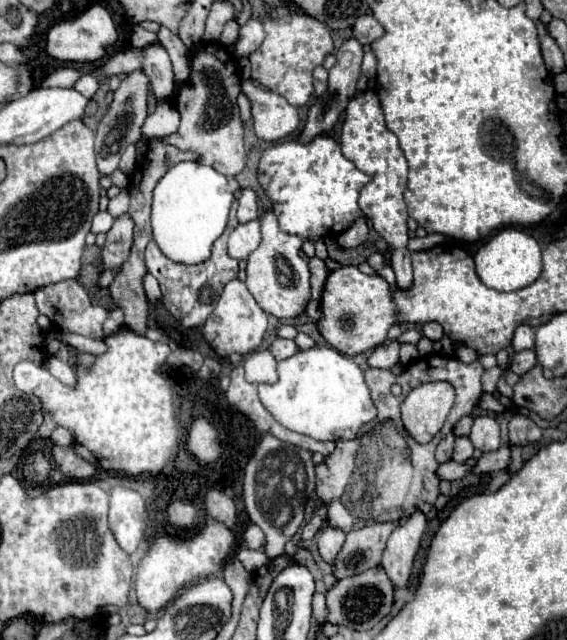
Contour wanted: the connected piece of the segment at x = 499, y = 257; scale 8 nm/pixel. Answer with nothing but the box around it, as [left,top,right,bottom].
[473,226,541,291]

